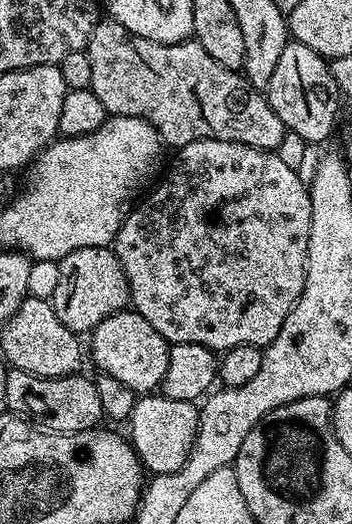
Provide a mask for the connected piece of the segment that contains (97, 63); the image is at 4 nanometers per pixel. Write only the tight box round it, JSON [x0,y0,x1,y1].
[87,19,287,151]

